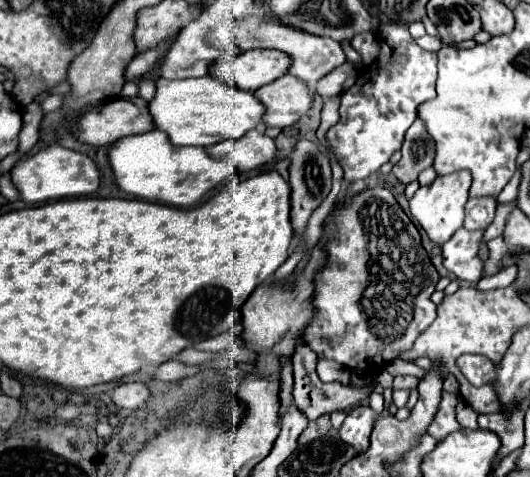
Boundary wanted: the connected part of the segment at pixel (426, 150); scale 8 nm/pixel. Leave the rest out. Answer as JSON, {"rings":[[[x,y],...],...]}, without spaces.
{"rings":[[[419,117],[409,127],[401,153],[401,161],[393,167],[393,173],[401,183],[411,183],[425,167],[433,165],[435,141],[431,141],[431,137],[427,135],[427,127],[423,125],[423,121],[419,121]]]}

